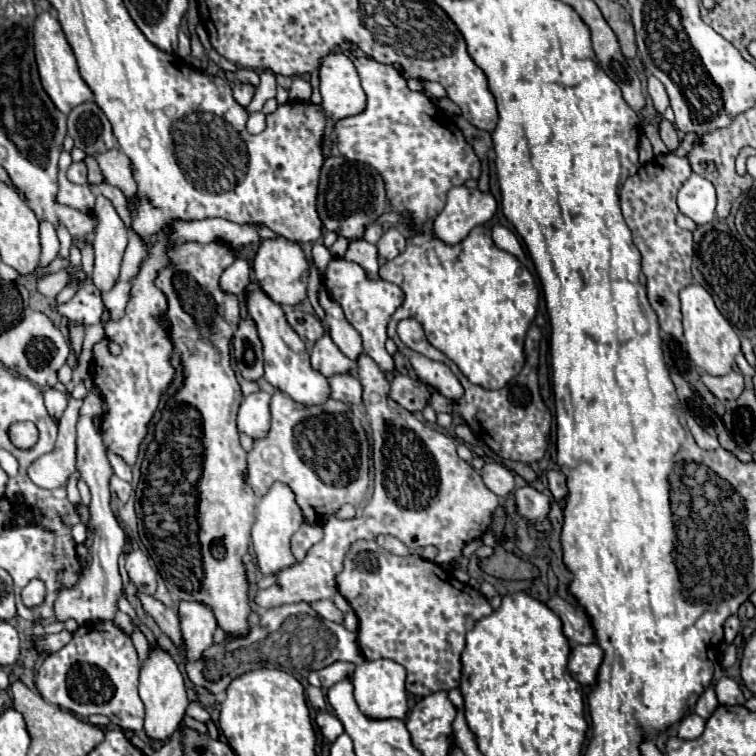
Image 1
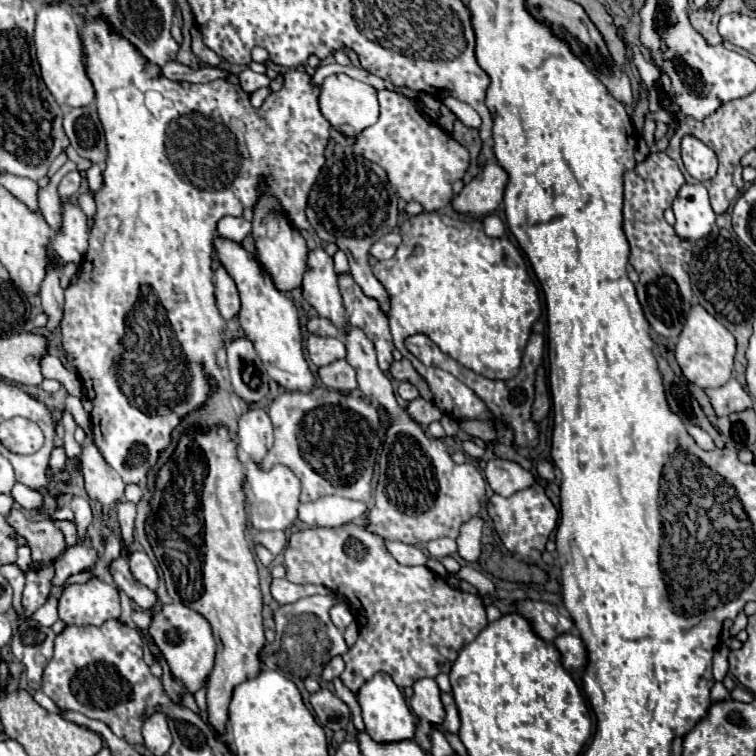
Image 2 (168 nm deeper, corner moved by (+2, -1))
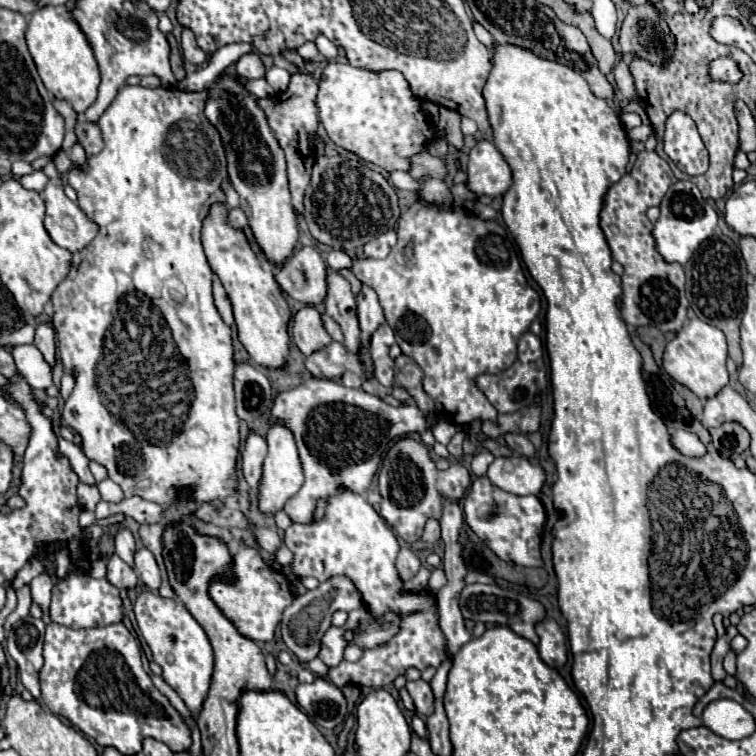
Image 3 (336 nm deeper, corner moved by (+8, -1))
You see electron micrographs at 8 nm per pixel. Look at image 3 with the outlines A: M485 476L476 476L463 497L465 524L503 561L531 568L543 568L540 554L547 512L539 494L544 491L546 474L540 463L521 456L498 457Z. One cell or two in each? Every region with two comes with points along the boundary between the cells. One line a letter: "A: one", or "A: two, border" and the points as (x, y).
A: two, border (484, 476), (499, 488), (513, 494), (535, 494), (537, 496)

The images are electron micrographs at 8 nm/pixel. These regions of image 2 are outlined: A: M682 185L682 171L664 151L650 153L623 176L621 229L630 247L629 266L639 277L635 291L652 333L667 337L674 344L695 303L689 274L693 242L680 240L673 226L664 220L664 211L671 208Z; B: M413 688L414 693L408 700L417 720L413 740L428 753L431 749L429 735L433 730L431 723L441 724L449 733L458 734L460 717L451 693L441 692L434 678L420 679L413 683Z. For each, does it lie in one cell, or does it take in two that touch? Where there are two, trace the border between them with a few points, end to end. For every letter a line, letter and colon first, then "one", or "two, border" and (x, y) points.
A: one
B: two, border (441, 692), (439, 698), (444, 711), (441, 724)

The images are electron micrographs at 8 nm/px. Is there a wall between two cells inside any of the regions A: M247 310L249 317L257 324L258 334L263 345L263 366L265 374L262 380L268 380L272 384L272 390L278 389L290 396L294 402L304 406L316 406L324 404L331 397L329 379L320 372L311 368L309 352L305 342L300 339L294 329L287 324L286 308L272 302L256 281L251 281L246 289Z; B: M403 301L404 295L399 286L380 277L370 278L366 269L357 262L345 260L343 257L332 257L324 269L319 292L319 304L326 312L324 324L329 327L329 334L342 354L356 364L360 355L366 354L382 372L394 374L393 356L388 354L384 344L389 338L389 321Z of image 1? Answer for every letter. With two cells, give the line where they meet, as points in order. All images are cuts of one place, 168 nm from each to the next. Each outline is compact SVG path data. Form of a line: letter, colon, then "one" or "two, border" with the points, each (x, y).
A: one
B: two, border (322, 287), (341, 308), (345, 319), (361, 337), (363, 353)

